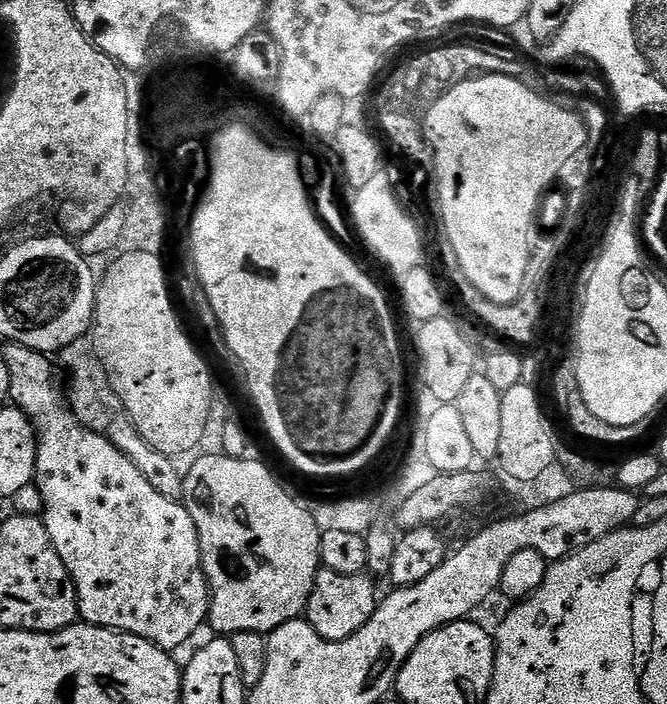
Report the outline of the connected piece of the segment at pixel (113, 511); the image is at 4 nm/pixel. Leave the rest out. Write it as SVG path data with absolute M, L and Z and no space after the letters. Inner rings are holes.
M11 342L5 343L3 346L5 348L2 348L2 354L6 358L6 366L10 370L11 403L15 407L23 409L28 417L32 419L32 424L36 428L38 462L36 463L34 483L42 494L42 502L44 503L42 519L46 530L50 534L50 542L54 542L54 550L58 550L58 558L62 558L62 562L76 587L76 597L80 607L79 619L85 624L93 624L99 628L114 628L117 632L128 632L132 636L141 636L152 644L158 645L159 648L177 650L176 648L182 647L200 627L205 627L208 618L210 593L208 591L208 579L200 561L200 543L198 542L198 530L194 526L194 518L190 518L190 514L184 509L183 503L167 500L162 494L158 494L158 490L154 490L154 486L150 486L150 482L146 482L142 470L138 470L135 460L127 451L123 452L118 445L111 444L107 440L109 438L107 435L92 432L89 428L83 428L77 422L65 393L63 396L60 393L59 386L56 385L56 368L48 361L51 359L45 353L35 352L33 348Z

